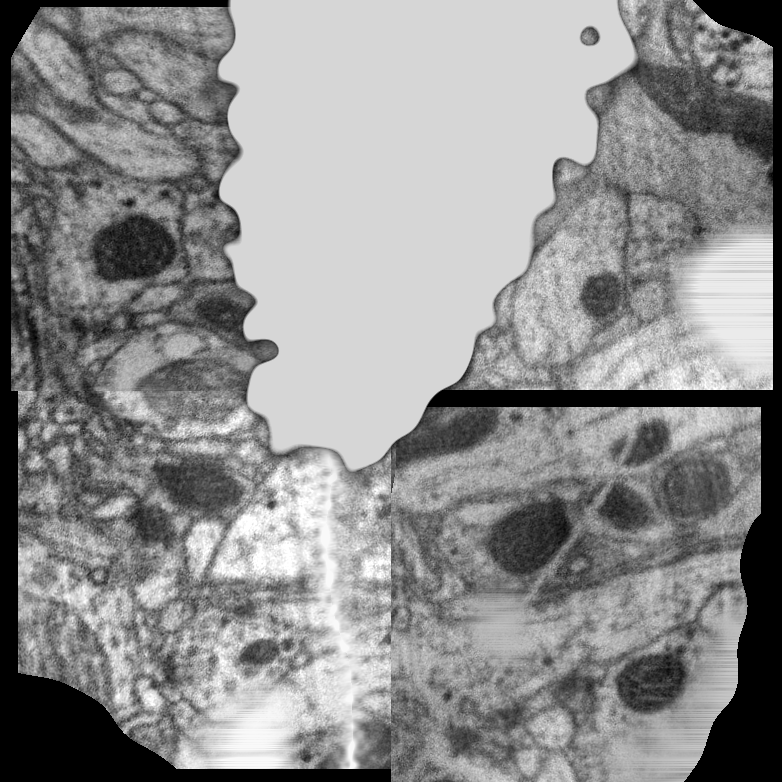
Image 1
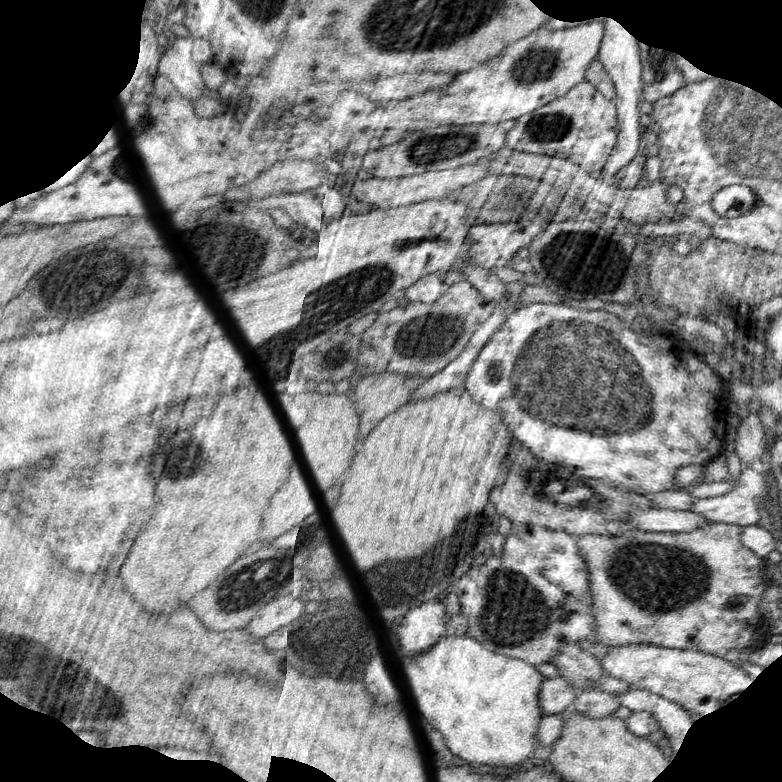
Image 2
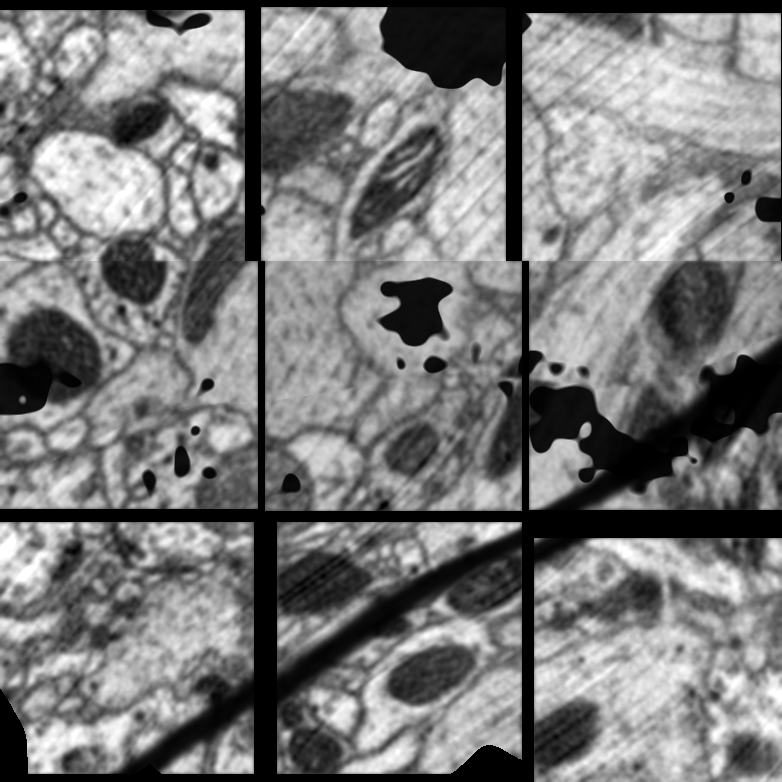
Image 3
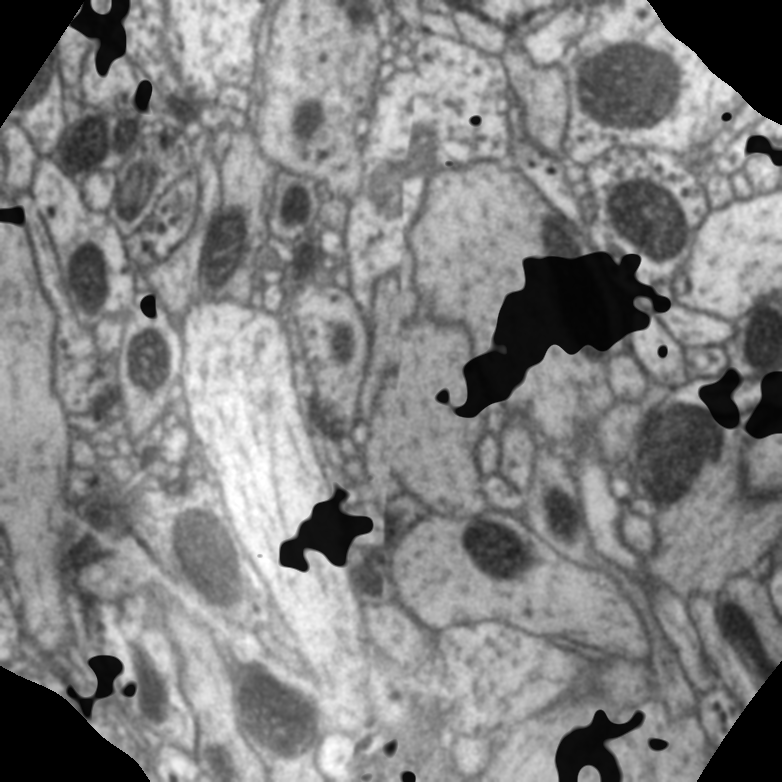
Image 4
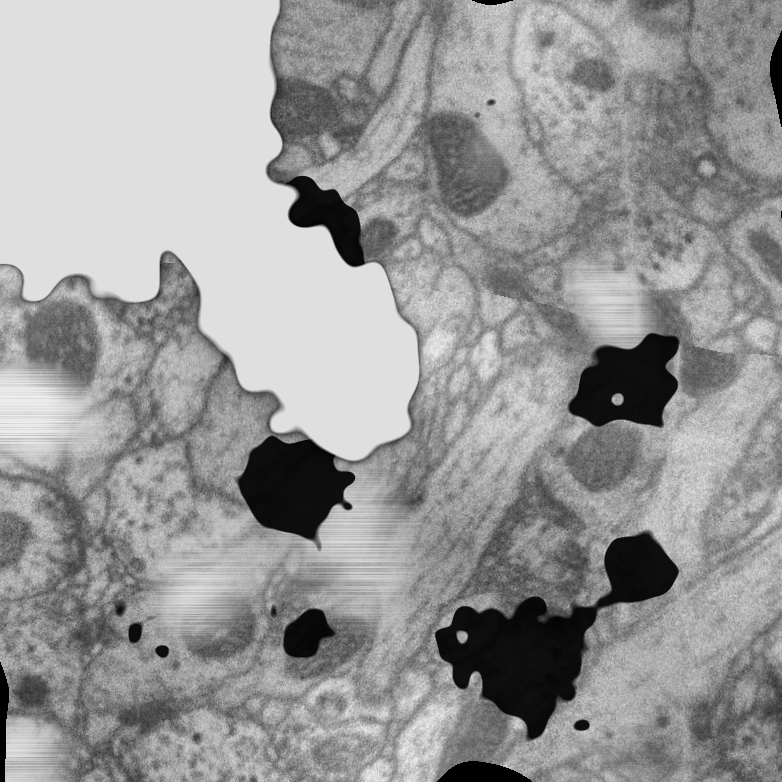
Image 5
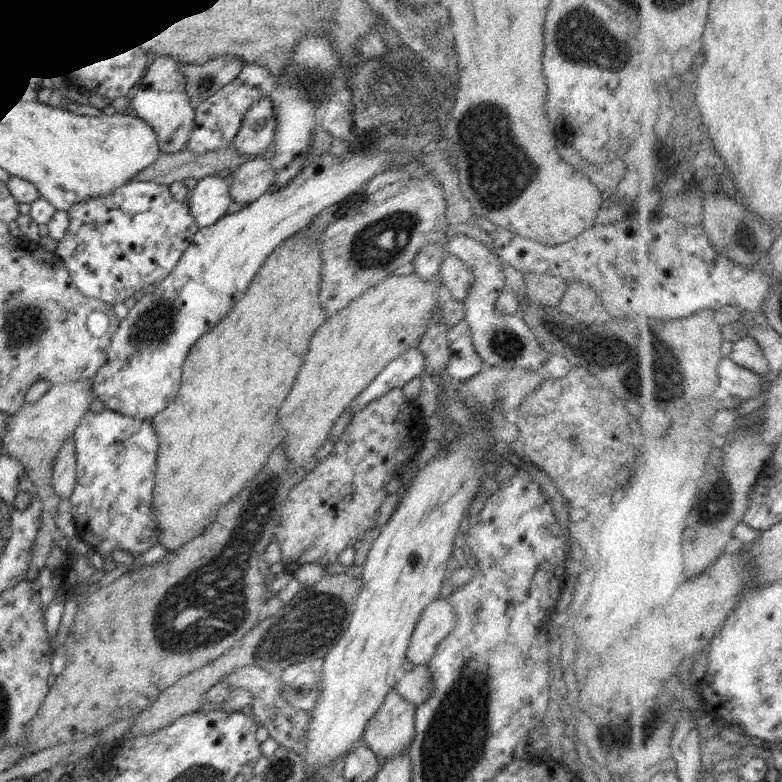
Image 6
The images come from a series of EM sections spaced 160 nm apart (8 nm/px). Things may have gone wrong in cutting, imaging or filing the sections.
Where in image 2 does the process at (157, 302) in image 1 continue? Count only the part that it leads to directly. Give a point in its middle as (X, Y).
(661, 519)

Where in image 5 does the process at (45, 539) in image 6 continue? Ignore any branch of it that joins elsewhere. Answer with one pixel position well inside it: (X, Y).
(94, 443)

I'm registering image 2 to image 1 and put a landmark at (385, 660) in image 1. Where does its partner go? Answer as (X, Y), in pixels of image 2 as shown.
(393, 115)

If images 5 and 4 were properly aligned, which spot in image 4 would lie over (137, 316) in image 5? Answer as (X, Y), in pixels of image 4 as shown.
(620, 162)

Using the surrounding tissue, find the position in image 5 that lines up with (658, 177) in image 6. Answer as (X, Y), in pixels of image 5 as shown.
(642, 177)

